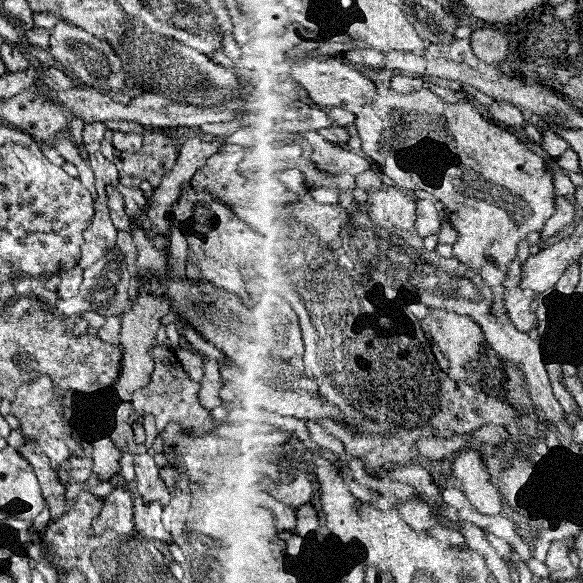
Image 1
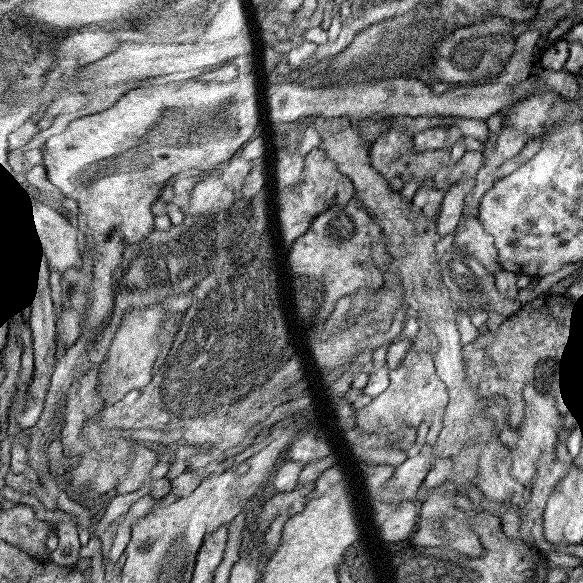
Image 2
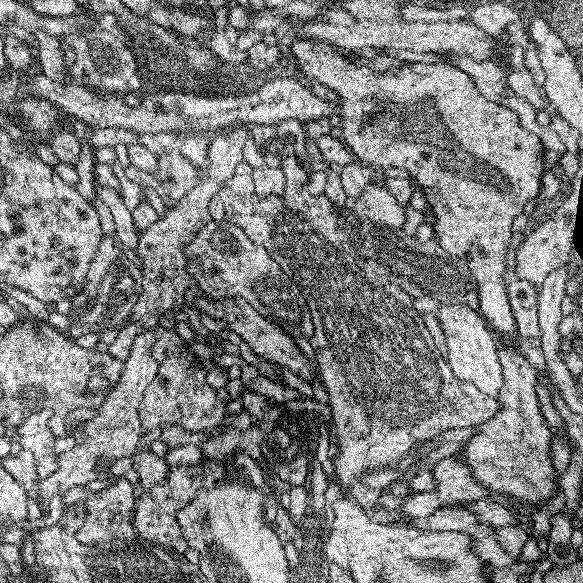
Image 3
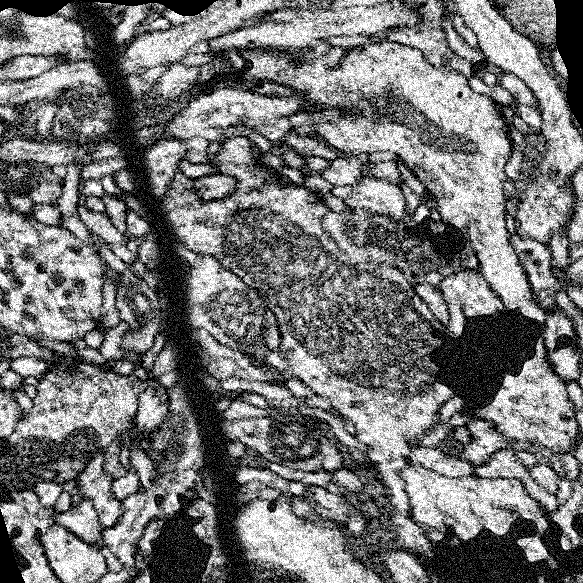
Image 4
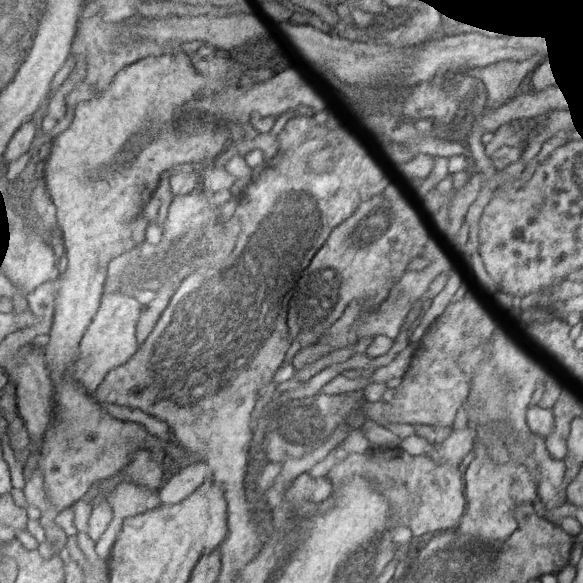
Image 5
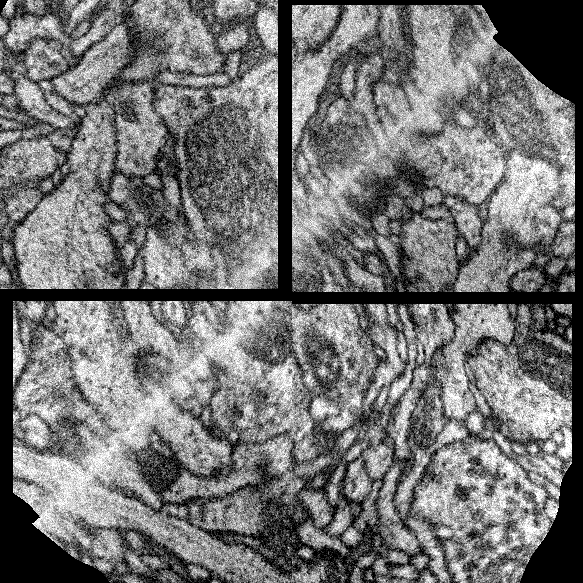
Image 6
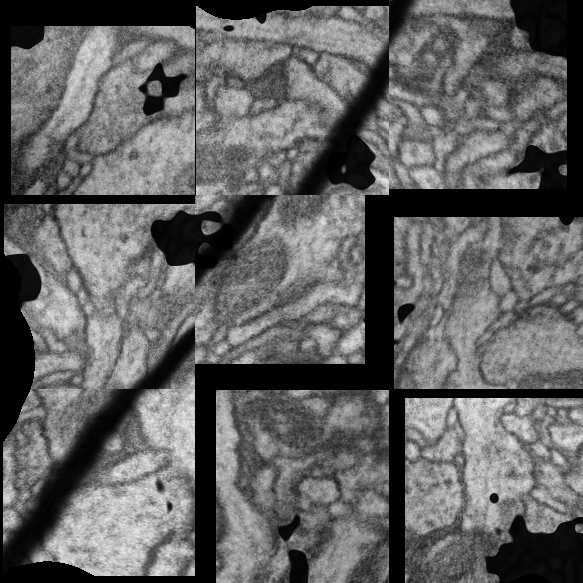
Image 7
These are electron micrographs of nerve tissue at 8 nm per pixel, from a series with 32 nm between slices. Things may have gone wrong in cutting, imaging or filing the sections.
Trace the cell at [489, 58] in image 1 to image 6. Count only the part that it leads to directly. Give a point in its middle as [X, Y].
[39, 434]

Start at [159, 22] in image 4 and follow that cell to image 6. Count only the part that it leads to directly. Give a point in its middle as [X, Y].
[196, 572]

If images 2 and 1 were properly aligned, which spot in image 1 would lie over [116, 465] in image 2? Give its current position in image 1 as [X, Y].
[495, 475]

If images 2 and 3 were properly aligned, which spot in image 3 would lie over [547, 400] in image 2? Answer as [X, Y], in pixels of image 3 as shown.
[29, 417]

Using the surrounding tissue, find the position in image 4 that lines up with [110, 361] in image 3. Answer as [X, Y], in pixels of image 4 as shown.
[156, 388]

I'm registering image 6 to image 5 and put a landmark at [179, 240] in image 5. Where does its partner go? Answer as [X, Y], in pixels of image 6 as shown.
[165, 243]

